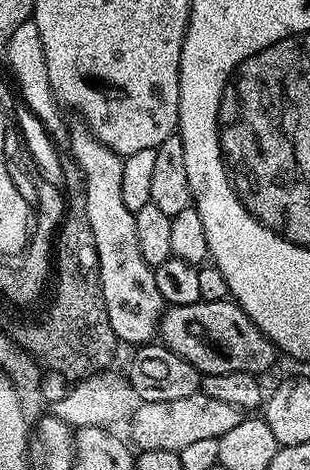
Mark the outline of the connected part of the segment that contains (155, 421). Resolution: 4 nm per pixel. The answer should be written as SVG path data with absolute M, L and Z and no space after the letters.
M203 392L189 395L186 399L169 399L169 403L144 401L135 409L131 417L129 441L136 450L173 451L189 447L201 439L213 439L225 435L232 427L237 427L244 419L244 410L213 399Z

